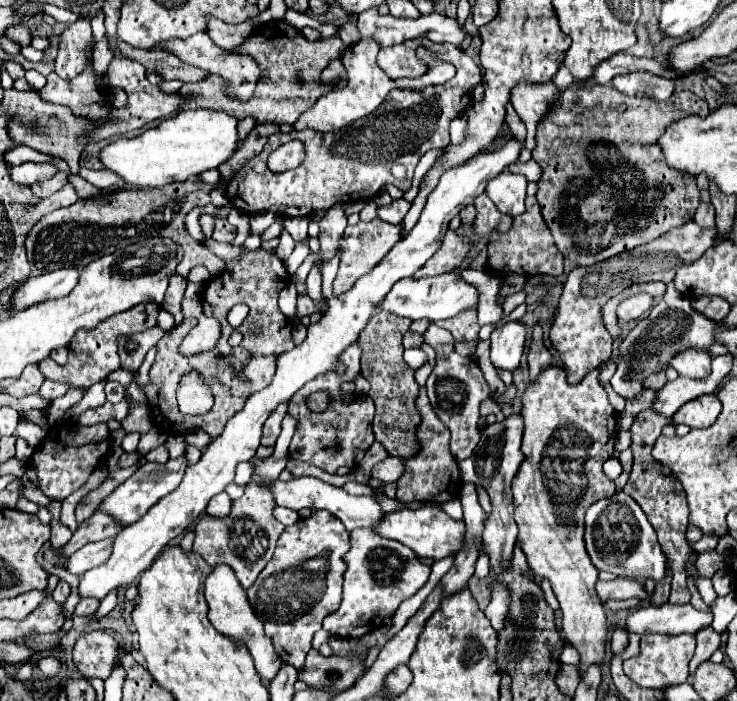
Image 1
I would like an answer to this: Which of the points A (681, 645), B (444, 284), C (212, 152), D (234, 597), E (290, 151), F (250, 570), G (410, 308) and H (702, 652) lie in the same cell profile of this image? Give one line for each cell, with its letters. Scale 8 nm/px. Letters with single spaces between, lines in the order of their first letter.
A
B G
C
D
E
F
H

